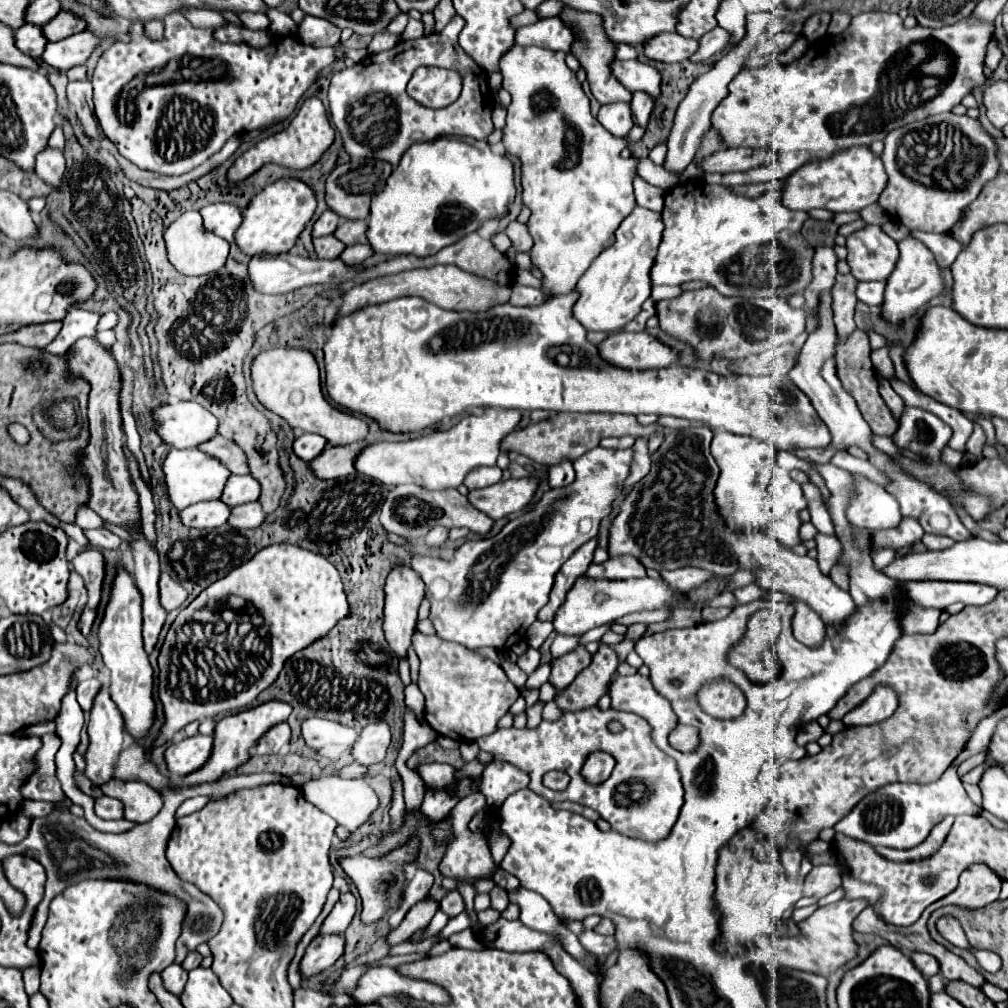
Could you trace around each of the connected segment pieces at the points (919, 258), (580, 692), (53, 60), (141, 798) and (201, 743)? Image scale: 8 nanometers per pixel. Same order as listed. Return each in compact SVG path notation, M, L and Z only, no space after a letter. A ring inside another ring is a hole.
M908 236L906 240L898 242L900 248L900 260L890 274L886 282L886 292L884 292L884 304L882 304L882 316L890 324L902 324L908 318L912 318L920 306L930 302L932 298L940 296L944 292L944 278L942 270L936 264L934 254L916 238Z
M600 646L600 650L592 656L592 664L556 696L556 704L568 712L596 706L598 700L608 692L618 664L618 654L610 646Z
M84 30L64 40L48 42L42 54L42 60L60 72L66 72L76 64L86 64L86 60L100 46L102 40L104 40L102 36L96 36L94 32Z
M112 780L102 786L102 792L124 802L124 818L136 824L152 820L162 808L162 796L144 782Z
M196 734L192 738L184 738L178 744L168 746L164 752L164 760L168 764L168 772L172 778L186 776L198 770L212 752L212 736Z

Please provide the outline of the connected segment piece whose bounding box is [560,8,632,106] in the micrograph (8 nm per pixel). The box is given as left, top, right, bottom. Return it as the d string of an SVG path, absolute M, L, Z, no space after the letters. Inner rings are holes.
M566 8L564 14L560 14L560 18L570 26L570 24L578 24L580 32L582 32L582 40L584 42L574 42L572 44L572 54L578 56L582 68L586 68L588 74L588 82L590 82L590 90L594 94L594 98L600 102L600 106L604 104L612 104L612 102L628 102L632 98L632 94L620 86L620 82L612 76L610 70L610 62L614 60L614 44L608 40L608 36L602 30L602 20L596 14L586 14L586 12L576 12L572 8Z

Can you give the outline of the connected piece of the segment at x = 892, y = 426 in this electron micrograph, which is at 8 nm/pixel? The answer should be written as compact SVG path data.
M856 330L850 338L846 338L842 344L838 344L836 346L836 362L838 362L838 378L842 380L844 388L848 392L852 392L852 396L856 398L856 402L862 410L862 416L868 422L868 426L872 428L872 432L878 436L892 436L896 432L898 424L878 392L878 380L876 380L876 372L874 372L874 366L870 360L868 334L862 330Z

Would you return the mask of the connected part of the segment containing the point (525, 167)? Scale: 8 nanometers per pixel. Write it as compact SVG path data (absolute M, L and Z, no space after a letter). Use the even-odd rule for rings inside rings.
M514 44L508 52L504 52L500 60L502 88L512 94L512 104L508 106L502 140L506 152L522 160L522 200L532 212L530 220L526 222L528 232L534 238L530 258L532 264L544 274L540 288L513 286L510 304L514 306L540 306L552 296L568 294L570 290L574 290L576 282L588 270L592 260L602 250L612 246L616 228L634 208L632 180L638 174L636 166L640 160L620 158L620 152L628 144L626 138L612 136L590 114L590 100L584 94L580 82L576 80L576 74L566 66L564 56L564 52L552 52L544 48L520 48L518 44Z

